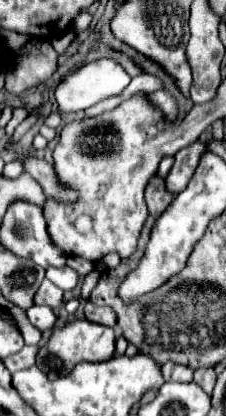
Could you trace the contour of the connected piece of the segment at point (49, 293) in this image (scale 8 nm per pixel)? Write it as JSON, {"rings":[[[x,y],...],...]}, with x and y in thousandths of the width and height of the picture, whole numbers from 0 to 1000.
{"rings":[[[195,673],[186,688],[159,702],[159,721],[150,726],[159,731],[204,731],[221,740],[257,740],[274,731],[274,712],[283,712],[283,702],[257,688],[239,688],[221,673]]]}

